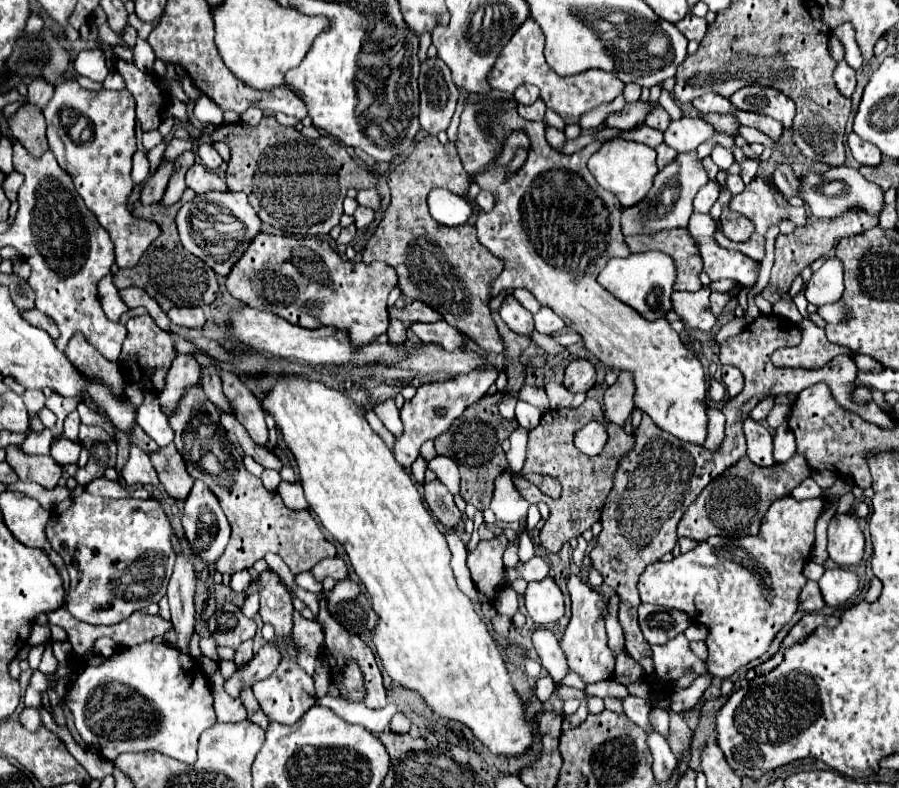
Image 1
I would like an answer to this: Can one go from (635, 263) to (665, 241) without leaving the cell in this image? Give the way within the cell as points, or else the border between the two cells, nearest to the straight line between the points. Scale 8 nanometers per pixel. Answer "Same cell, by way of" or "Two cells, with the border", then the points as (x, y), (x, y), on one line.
Two cells, with the border (630, 253), (641, 253), (656, 250), (664, 252), (669, 256), (672, 256), (672, 259), (675, 261), (677, 267), (676, 282), (673, 286), (672, 291)

